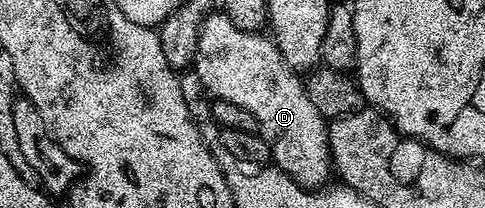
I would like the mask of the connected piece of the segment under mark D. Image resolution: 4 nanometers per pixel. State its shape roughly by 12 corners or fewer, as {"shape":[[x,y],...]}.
{"shape":[[205,16],[194,71],[271,163],[333,179],[326,117],[275,40]]}

